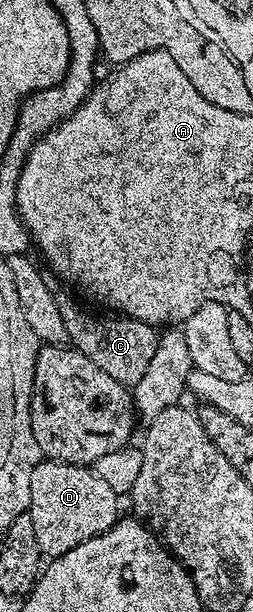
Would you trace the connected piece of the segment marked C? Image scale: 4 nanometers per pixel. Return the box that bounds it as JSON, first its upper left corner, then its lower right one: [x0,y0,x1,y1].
[61,304,158,387]

